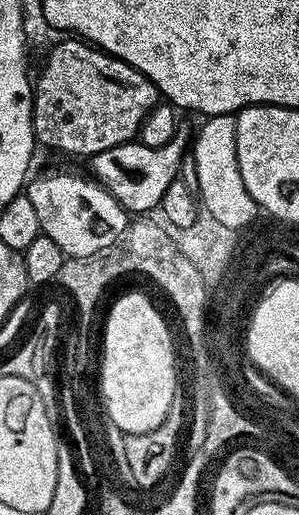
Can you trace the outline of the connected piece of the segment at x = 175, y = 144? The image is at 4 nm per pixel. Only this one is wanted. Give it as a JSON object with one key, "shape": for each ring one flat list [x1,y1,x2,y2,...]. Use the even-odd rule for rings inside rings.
{"shape":[[182,120,177,123,173,139,162,147,150,147,141,140,133,140,91,155,90,172,127,213,144,214,158,206,166,189,179,179,191,142,192,129]]}

